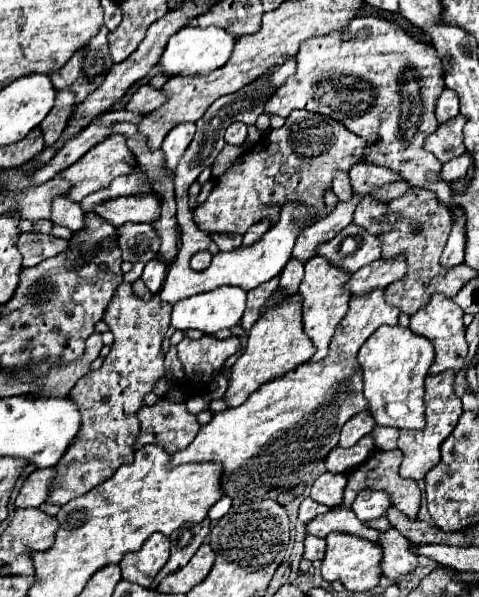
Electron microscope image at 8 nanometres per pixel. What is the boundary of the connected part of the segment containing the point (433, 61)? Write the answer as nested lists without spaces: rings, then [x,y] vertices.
[[[378,16],[354,18],[346,32],[354,34],[354,38],[342,40],[342,32],[330,32],[324,36],[308,38],[294,56],[296,74],[290,76],[282,86],[278,86],[278,90],[266,102],[264,114],[288,118],[292,110],[306,108],[310,112],[318,112],[342,122],[348,130],[354,130],[354,134],[364,136],[368,140],[366,148],[368,162],[398,172],[412,186],[436,192],[438,200],[444,202],[450,210],[454,210],[456,204],[452,202],[450,184],[438,178],[442,164],[438,162],[438,158],[434,158],[434,154],[424,150],[424,140],[438,128],[438,120],[434,116],[436,98],[440,98],[442,90],[446,88],[442,60],[436,56],[436,50],[430,44],[414,40],[398,24]]]

